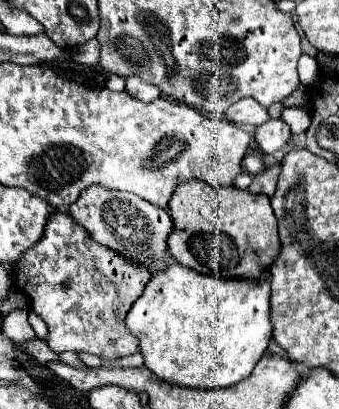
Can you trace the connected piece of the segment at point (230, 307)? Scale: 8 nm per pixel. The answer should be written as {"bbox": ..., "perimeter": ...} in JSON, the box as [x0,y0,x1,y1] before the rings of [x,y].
{"bbox":[124,262,272,388],"perimeter":[[[172,262],[168,272],[150,278],[142,296],[128,310],[124,322],[128,330],[140,338],[144,366],[160,380],[174,386],[228,388],[250,376],[272,338],[270,276],[266,276],[266,280],[260,284],[244,284],[234,280],[220,282],[212,276],[192,272],[190,268]]]}

